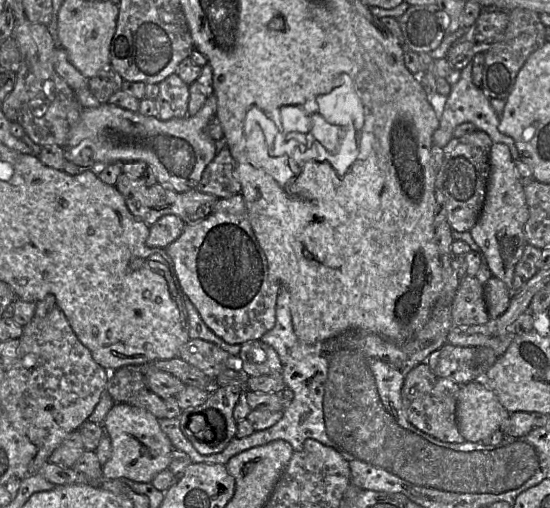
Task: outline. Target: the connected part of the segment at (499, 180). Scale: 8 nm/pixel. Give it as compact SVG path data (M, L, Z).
M493 143L491 171L483 207L476 224L469 231L483 252L492 276L502 280L512 292L515 266L527 245L524 227L529 218L524 186L512 159L509 148L503 143Z

